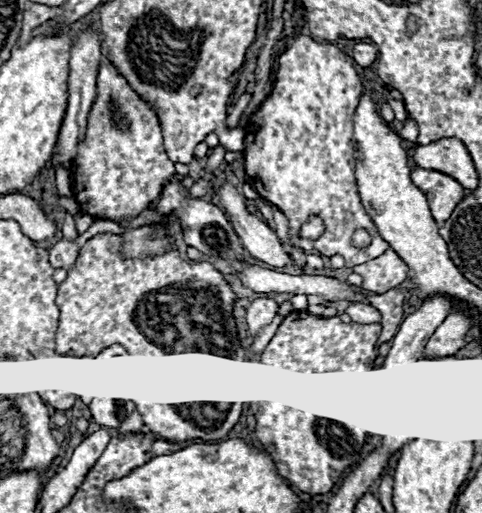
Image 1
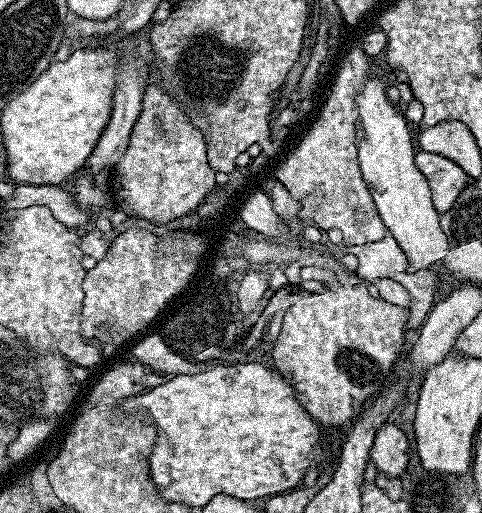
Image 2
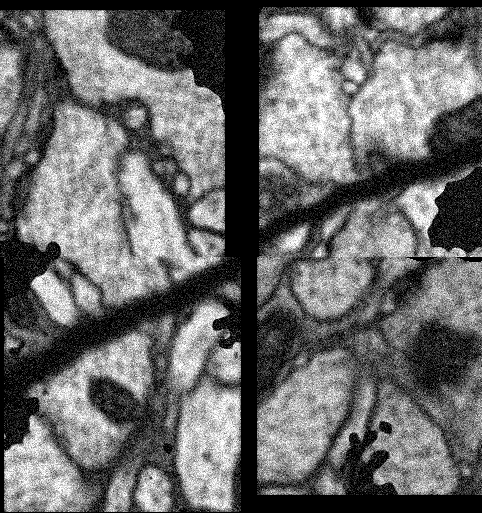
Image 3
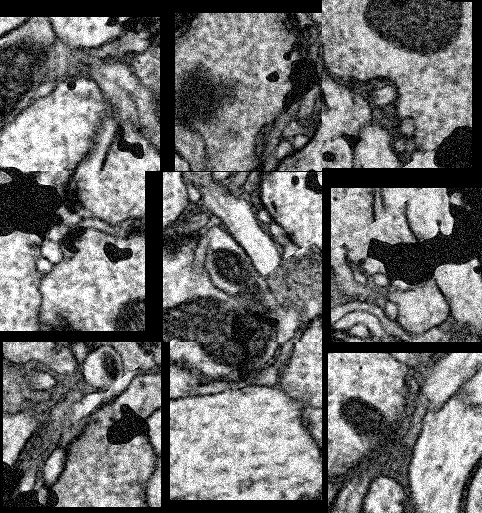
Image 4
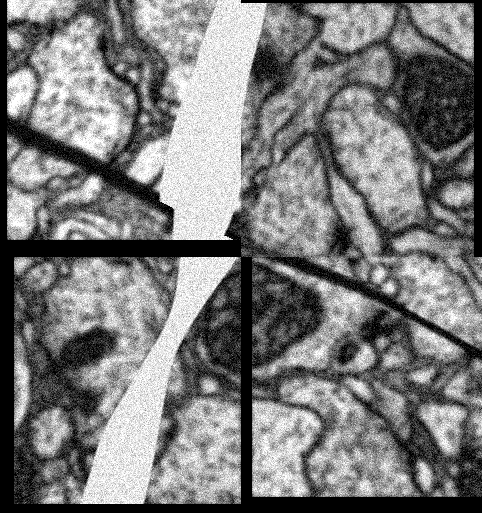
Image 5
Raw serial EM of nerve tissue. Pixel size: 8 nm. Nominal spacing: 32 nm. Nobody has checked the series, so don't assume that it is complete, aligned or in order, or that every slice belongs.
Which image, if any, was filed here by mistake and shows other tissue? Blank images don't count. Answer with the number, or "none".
none

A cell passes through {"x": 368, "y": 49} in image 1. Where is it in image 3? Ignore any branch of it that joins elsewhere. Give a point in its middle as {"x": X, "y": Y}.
{"x": 136, "y": 118}

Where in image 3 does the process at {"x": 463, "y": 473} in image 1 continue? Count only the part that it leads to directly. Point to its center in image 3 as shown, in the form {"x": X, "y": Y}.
{"x": 216, "y": 427}

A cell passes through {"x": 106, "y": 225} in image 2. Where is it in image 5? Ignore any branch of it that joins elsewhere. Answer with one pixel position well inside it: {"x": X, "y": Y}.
{"x": 361, "y": 268}

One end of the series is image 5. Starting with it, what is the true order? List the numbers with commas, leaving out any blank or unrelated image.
5, 4, 3, 2, 1

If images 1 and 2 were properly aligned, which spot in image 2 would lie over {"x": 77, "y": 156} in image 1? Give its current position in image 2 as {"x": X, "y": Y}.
{"x": 117, "y": 160}

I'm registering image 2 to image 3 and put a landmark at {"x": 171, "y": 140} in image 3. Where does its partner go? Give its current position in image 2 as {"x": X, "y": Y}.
{"x": 408, "y": 64}

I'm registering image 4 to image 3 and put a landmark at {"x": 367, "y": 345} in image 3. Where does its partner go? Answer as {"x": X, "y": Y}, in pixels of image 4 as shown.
{"x": 114, "y": 81}

